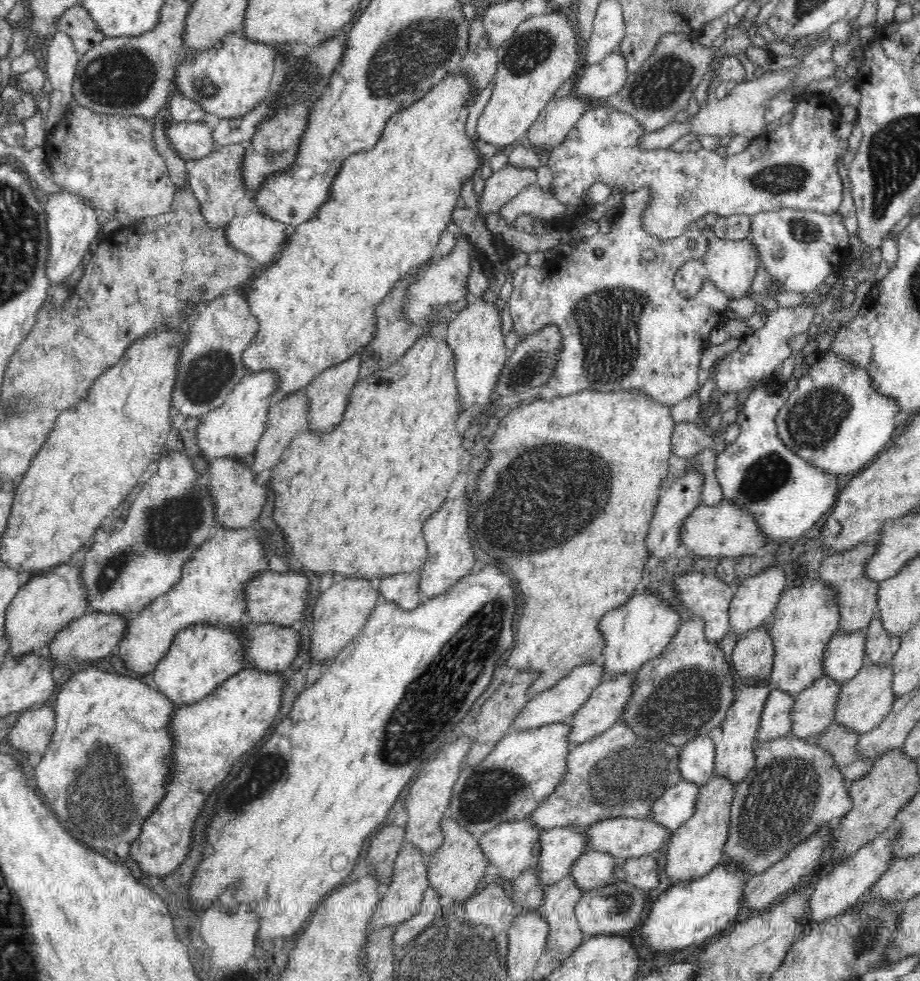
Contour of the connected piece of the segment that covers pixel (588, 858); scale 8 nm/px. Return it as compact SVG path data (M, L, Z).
M588 850L571 865L570 875L579 890L585 893L614 882L613 874L619 861L619 857L606 852Z

